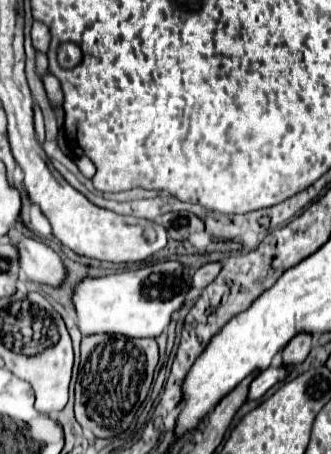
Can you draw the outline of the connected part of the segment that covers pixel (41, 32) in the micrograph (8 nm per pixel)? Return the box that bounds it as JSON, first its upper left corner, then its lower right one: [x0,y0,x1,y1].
[31,21,51,53]

